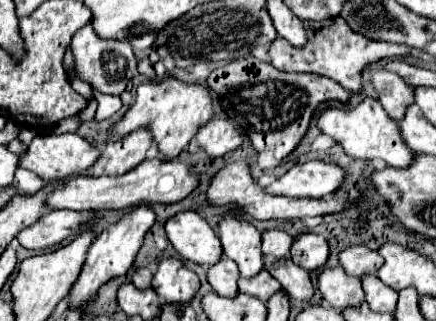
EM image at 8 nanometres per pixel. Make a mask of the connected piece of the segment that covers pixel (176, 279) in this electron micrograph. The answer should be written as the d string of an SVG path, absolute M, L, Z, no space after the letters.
M179 259L161 261L153 277L153 289L165 303L191 303L199 287L199 277Z

